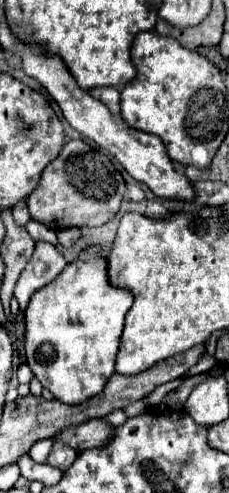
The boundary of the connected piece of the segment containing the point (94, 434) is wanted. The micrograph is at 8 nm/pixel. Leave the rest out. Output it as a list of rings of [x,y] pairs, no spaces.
[[[95,418],[79,426],[67,426],[67,430],[59,430],[59,434],[55,434],[51,440],[63,442],[71,446],[75,452],[81,452],[93,446],[103,446],[109,440],[109,436],[111,436],[111,426]]]

